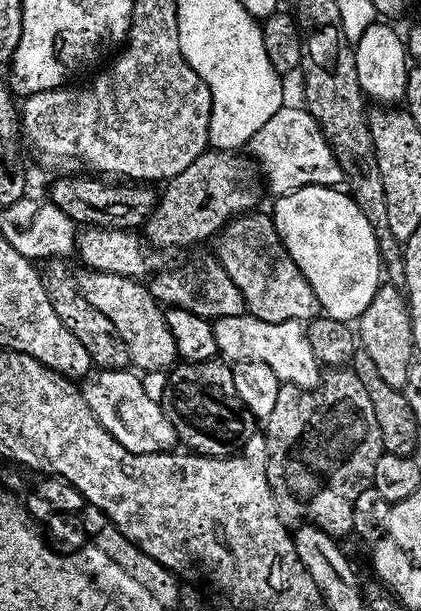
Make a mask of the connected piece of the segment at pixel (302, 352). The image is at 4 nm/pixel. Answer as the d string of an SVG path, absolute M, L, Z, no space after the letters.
M244 313L239 316L223 316L220 319L214 319L212 324L215 345L226 360L263 361L263 365L271 365L271 373L275 373L275 377L281 380L282 384L290 383L296 387L313 389L321 382L323 367L312 352L304 322L287 320L272 323Z

